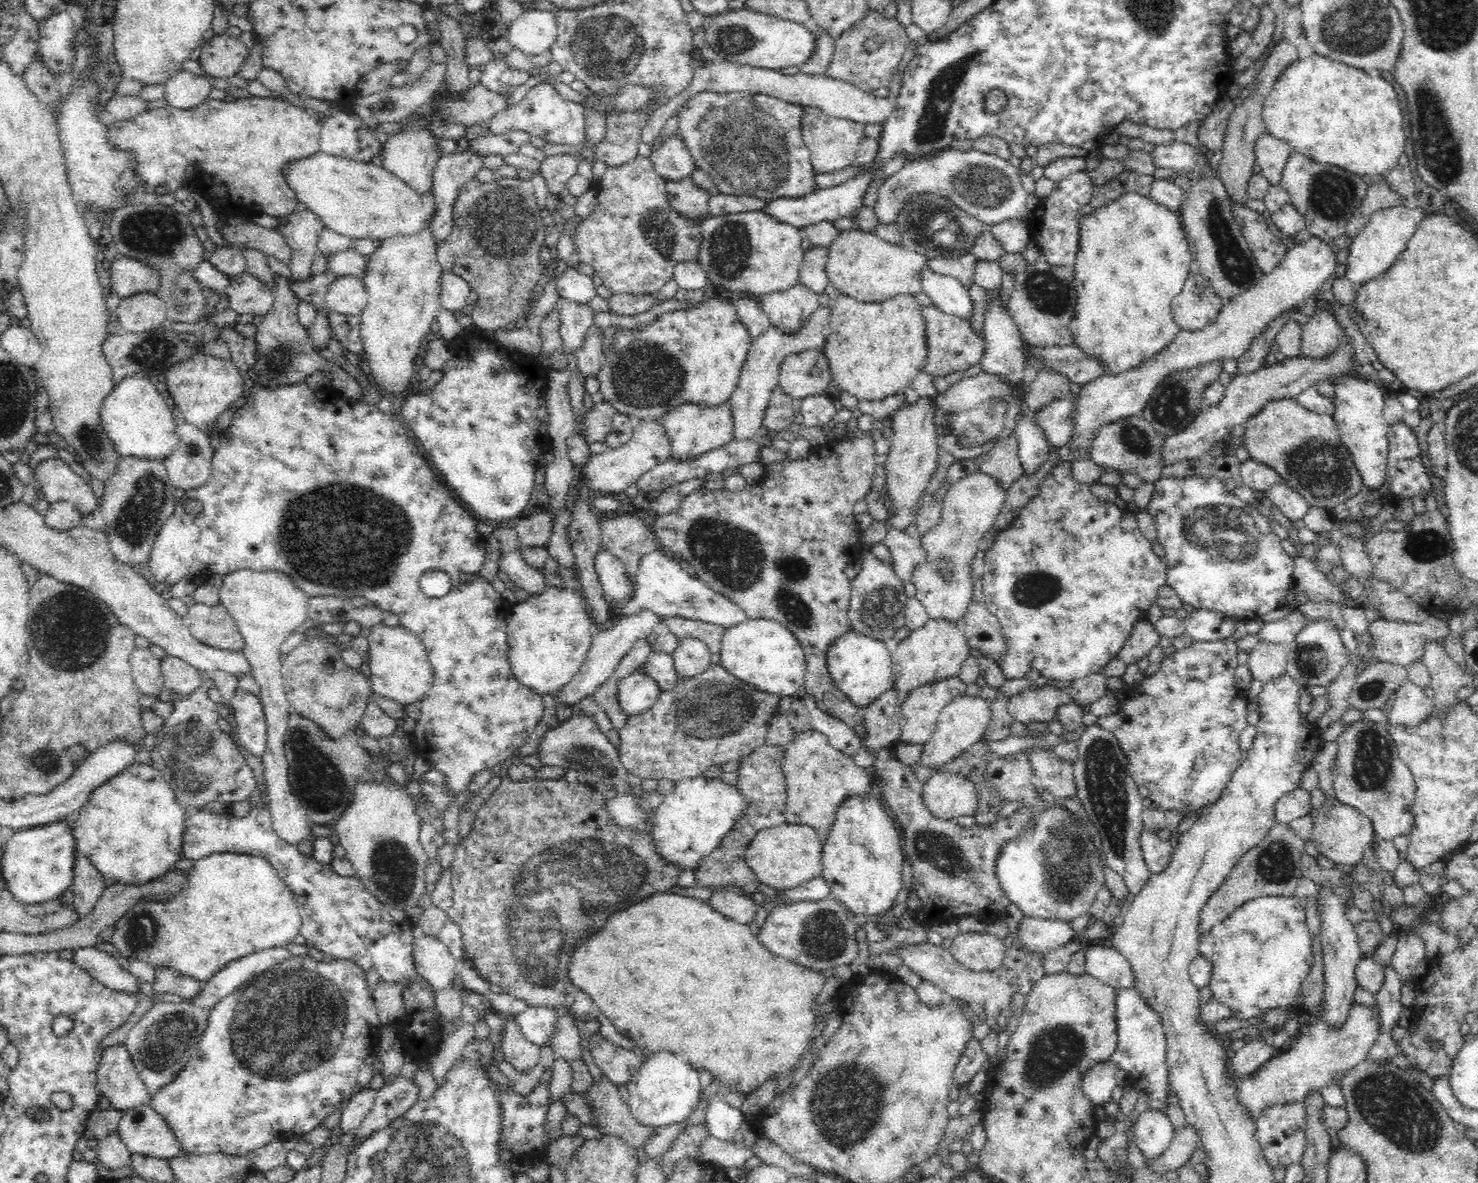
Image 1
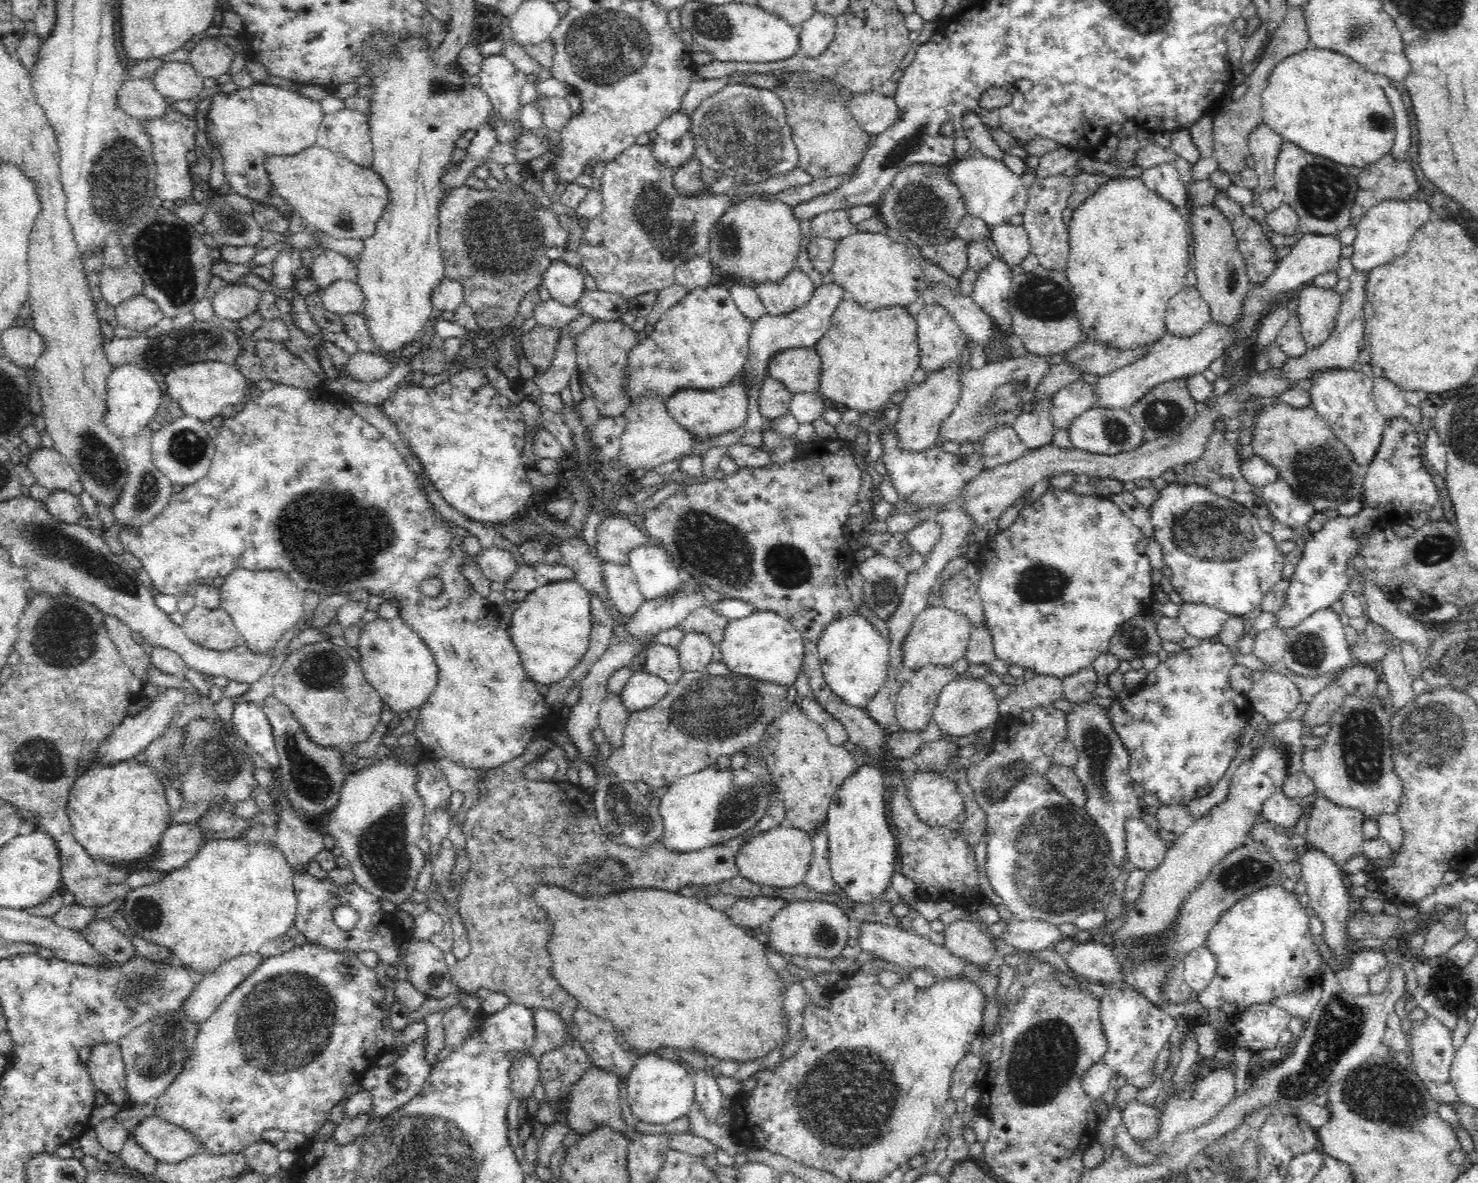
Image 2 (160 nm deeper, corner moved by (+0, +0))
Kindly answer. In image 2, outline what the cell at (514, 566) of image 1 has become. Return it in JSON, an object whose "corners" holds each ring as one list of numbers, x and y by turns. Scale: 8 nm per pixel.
{"corners":[[496,547,489,550,481,549,474,561,488,580,501,583,508,582,523,564,519,556]]}

